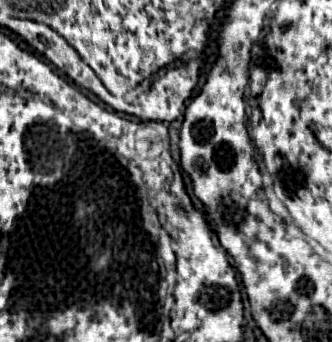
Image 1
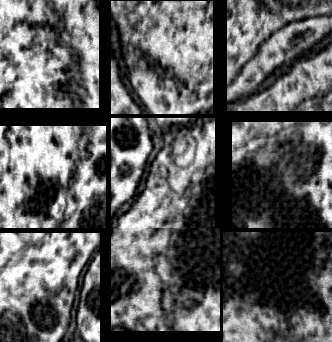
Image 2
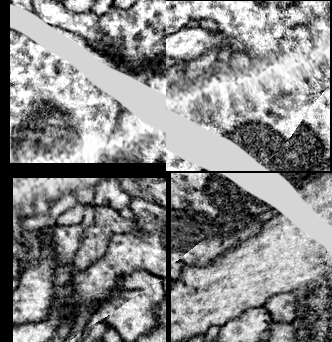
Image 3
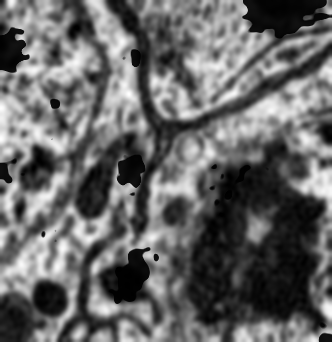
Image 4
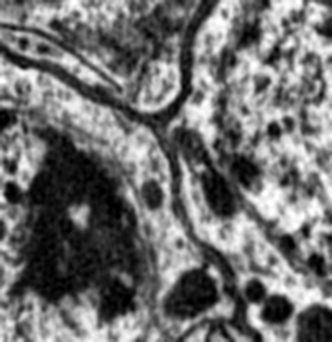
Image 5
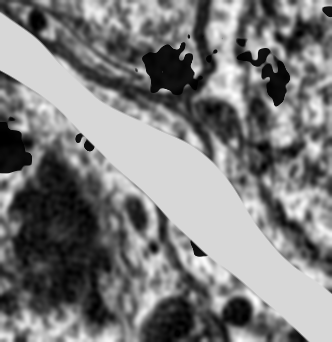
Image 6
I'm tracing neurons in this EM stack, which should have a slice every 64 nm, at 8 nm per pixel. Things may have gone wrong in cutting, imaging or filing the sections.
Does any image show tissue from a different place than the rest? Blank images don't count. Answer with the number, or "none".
3

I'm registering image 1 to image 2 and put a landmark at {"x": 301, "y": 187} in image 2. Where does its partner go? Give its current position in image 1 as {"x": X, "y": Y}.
{"x": 40, "y": 174}

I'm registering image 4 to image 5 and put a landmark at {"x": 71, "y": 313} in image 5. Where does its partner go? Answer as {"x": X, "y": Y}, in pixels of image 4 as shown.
{"x": 263, "y": 329}

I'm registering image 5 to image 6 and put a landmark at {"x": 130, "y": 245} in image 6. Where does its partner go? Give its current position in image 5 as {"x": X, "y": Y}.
{"x": 143, "y": 224}

